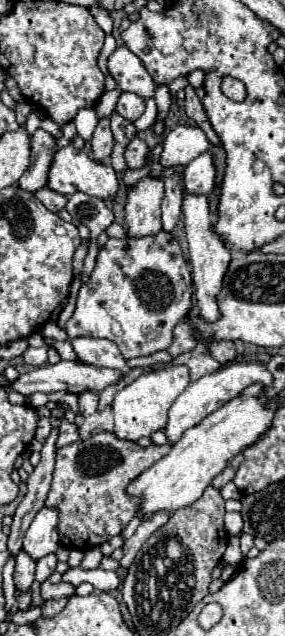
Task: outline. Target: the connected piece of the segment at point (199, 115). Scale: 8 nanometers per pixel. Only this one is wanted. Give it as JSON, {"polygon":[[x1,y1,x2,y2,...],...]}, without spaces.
{"polygon":[[186,87,186,115,190,117,190,119,194,119,196,121,196,125,206,133,206,137,208,137,208,141,212,143,212,145,220,145,220,139,218,139,218,135,214,133,214,129,212,129,212,125,210,125,210,121,208,121,208,117,206,117,206,111,204,111,204,107,202,107,202,101,198,99,198,95,196,95,196,91,194,91,194,87]]}

